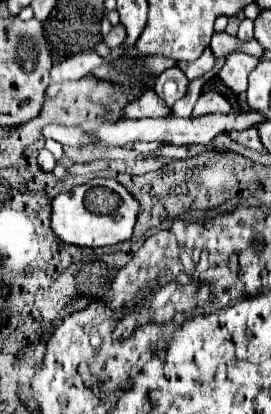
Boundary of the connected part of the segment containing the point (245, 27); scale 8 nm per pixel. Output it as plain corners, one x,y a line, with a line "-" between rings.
243,19
237,31
237,39
239,41
251,41
253,39
253,21
251,19

